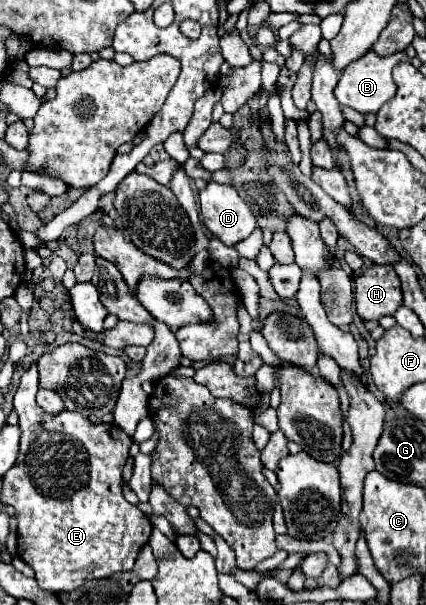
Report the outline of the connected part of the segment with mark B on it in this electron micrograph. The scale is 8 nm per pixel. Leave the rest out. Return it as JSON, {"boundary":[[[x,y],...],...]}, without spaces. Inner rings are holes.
{"boundary":[[[368,52],[366,56],[362,56],[360,60],[352,62],[346,66],[346,70],[342,72],[340,76],[340,82],[334,90],[336,98],[340,104],[344,106],[350,106],[362,114],[368,114],[368,112],[378,112],[380,106],[384,106],[384,102],[388,102],[394,94],[396,94],[396,84],[392,80],[392,68],[400,62],[400,60],[406,60],[404,54],[392,54],[392,56],[378,56],[376,52]]]}

